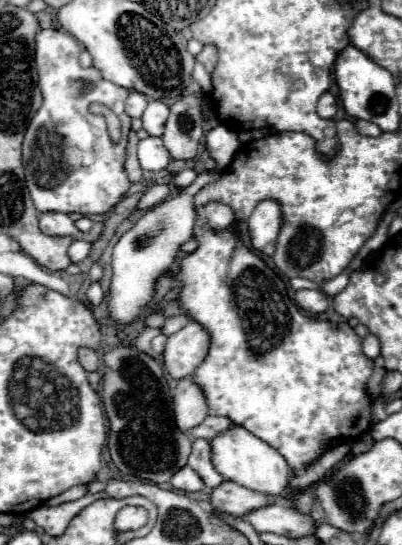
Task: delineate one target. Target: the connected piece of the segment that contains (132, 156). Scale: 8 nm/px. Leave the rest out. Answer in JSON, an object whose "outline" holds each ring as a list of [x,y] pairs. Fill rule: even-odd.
{"outline":[[[129,132],[129,142],[127,142],[127,160],[125,160],[125,172],[129,176],[129,180],[141,180],[141,166],[139,166],[139,160],[137,160],[137,134],[135,132]]]}

